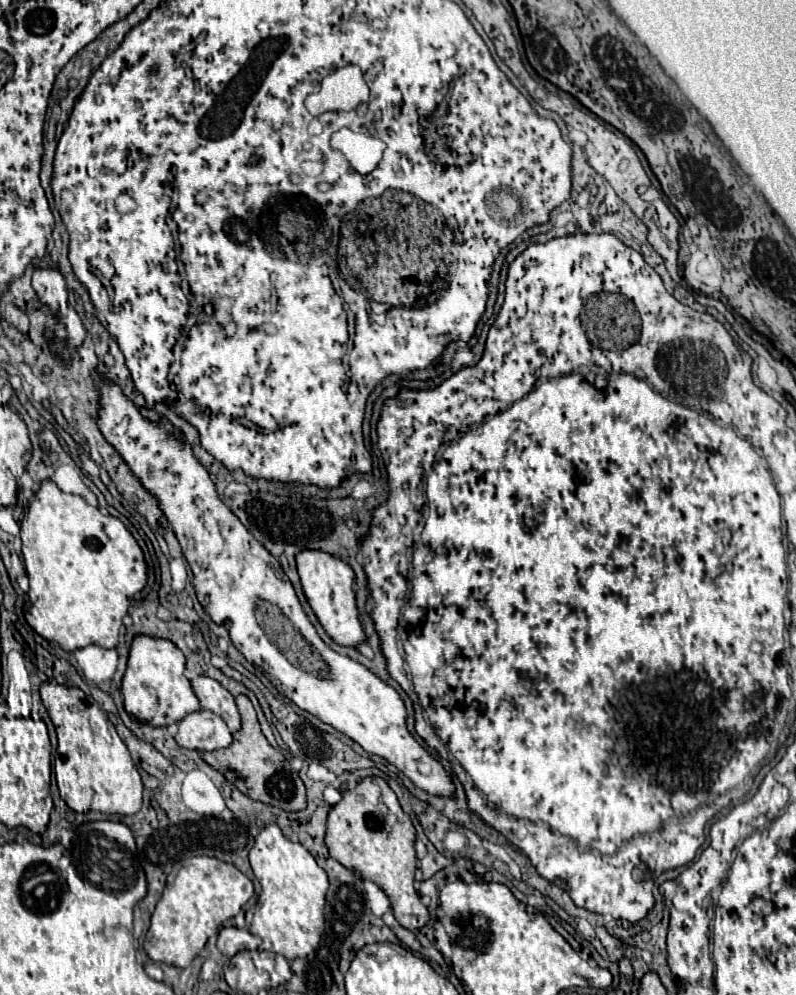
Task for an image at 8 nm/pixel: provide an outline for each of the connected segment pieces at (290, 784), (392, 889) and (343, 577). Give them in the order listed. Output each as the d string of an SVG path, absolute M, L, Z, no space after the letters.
M243 694L235 698L237 708L241 712L241 730L233 734L233 744L223 748L223 750L213 750L213 752L203 752L203 760L211 764L215 770L219 770L227 780L245 796L257 802L265 802L277 808L283 808L285 812L297 812L307 806L307 796L305 796L305 786L299 780L299 776L291 770L291 764L287 762L285 754L273 748L267 738L261 732L255 708L251 700Z
M365 778L357 788L343 792L343 800L329 812L325 844L339 864L373 880L389 896L395 918L403 928L419 930L429 922L429 910L413 888L417 870L415 828L383 778Z
M305 550L297 556L297 570L299 578L305 590L305 596L317 614L321 626L325 632L339 644L347 648L357 648L359 644L367 642L367 634L363 630L363 624L359 620L359 610L357 610L357 600L355 600L355 572L349 564L343 560L325 554L325 552L315 552L315 550Z

